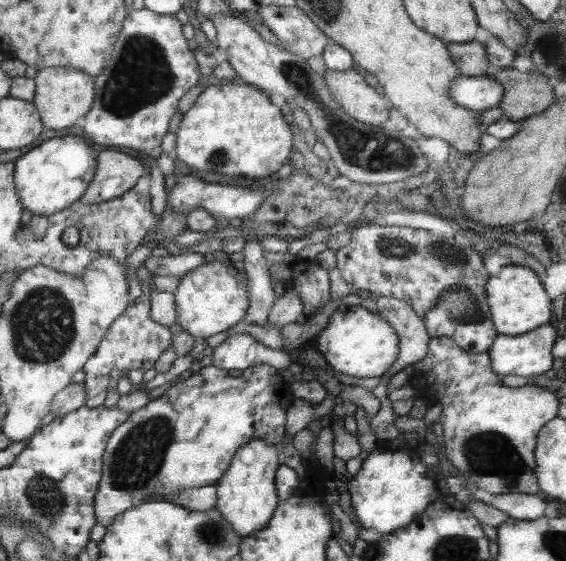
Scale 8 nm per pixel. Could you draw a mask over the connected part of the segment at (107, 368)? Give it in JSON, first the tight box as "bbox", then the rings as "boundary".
{"bbox":[82,295,171,408],"boundary":[[[139,295],[135,301],[130,300],[127,310],[123,312],[111,324],[108,333],[101,340],[96,353],[88,360],[82,368],[85,373],[85,406],[86,408],[96,408],[103,405],[107,393],[107,380],[113,371],[121,375],[122,370],[140,370],[145,372],[154,368],[157,358],[163,350],[171,343],[171,332],[165,326],[157,324],[150,317],[150,297]]]}

